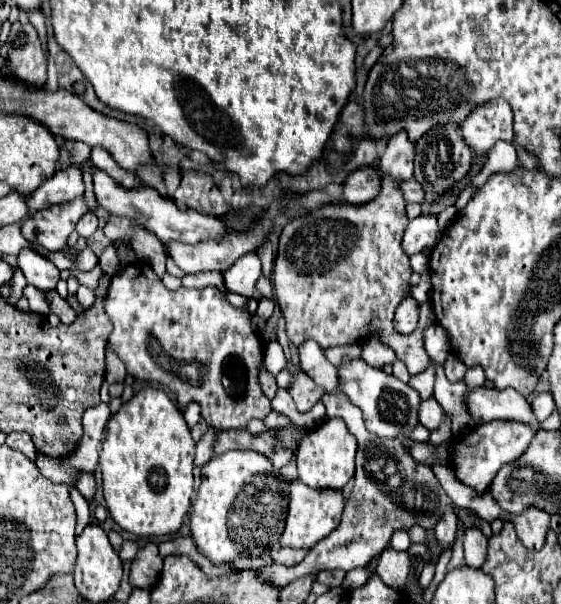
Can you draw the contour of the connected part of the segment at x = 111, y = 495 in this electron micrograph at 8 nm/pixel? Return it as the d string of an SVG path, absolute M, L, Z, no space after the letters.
M142 389L108 419L100 467L106 507L124 531L142 537L180 529L190 509L194 439L182 411L162 389Z

